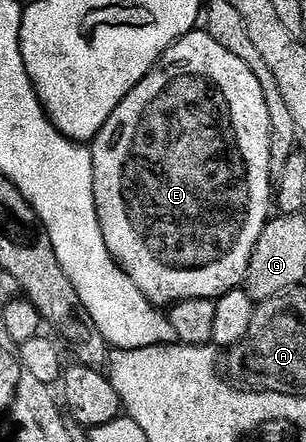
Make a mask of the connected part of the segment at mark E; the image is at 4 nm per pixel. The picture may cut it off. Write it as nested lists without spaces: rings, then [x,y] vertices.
[[[196,28],[179,41],[172,44],[159,58],[159,65],[150,70],[117,104],[113,116],[105,120],[101,132],[90,143],[93,156],[93,196],[97,204],[97,216],[101,220],[101,232],[105,236],[105,244],[115,257],[115,262],[141,288],[141,292],[153,305],[170,308],[177,302],[194,298],[218,298],[225,292],[244,285],[247,269],[253,256],[253,248],[257,248],[257,240],[273,214],[273,179],[271,176],[271,157],[269,156],[269,108],[265,104],[265,92],[261,92],[261,84],[257,76],[245,64],[245,60],[237,60],[233,52],[225,52],[213,36]]]

